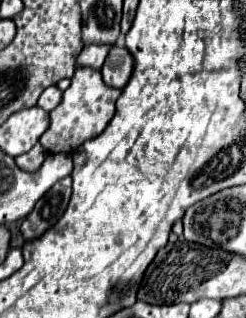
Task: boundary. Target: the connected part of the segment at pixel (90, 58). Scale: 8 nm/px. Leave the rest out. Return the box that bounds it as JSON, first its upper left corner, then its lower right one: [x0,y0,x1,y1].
[77,45,113,69]

